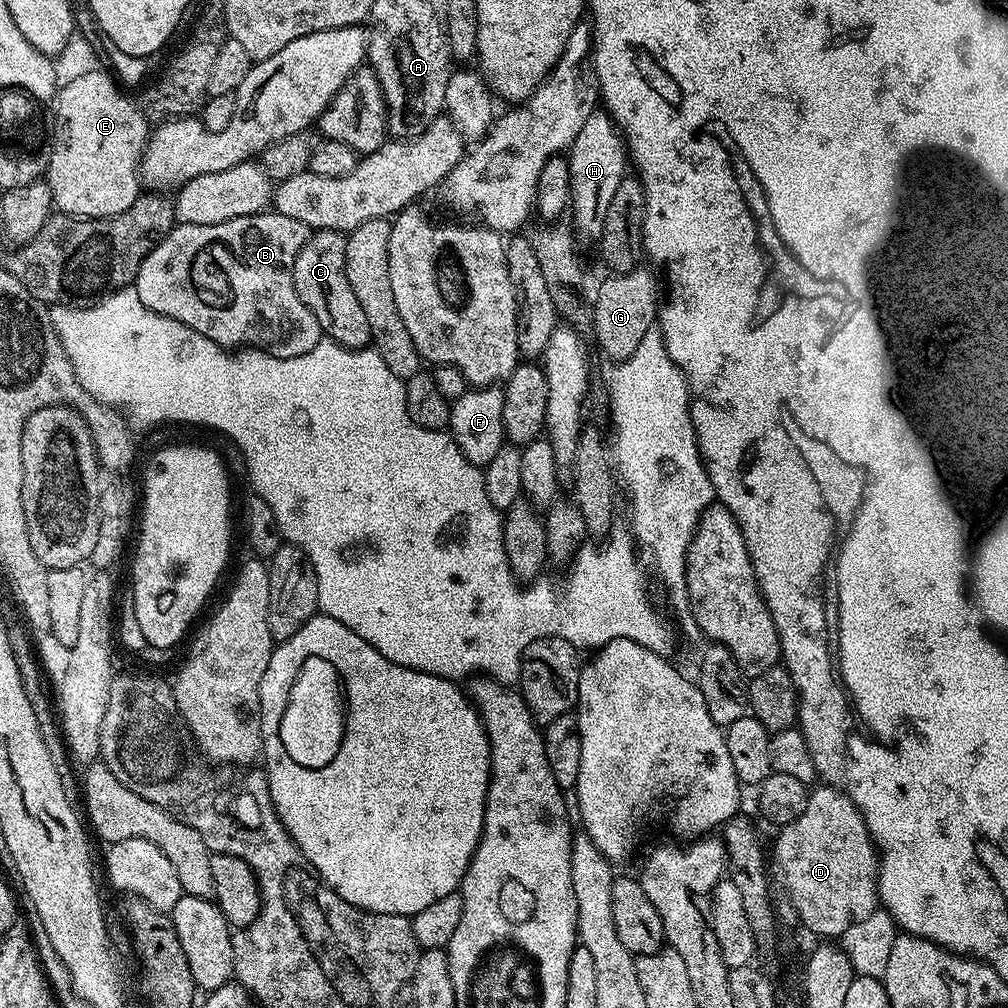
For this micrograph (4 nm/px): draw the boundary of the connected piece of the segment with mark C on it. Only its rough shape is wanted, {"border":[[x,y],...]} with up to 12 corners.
{"border":[[313,231],[294,290],[344,348],[371,345],[346,278],[346,236]]}

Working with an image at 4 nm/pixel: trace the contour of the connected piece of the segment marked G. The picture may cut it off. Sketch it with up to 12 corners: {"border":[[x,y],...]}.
{"border":[[644,266],[601,282],[592,332],[612,362],[634,354],[658,316]]}

